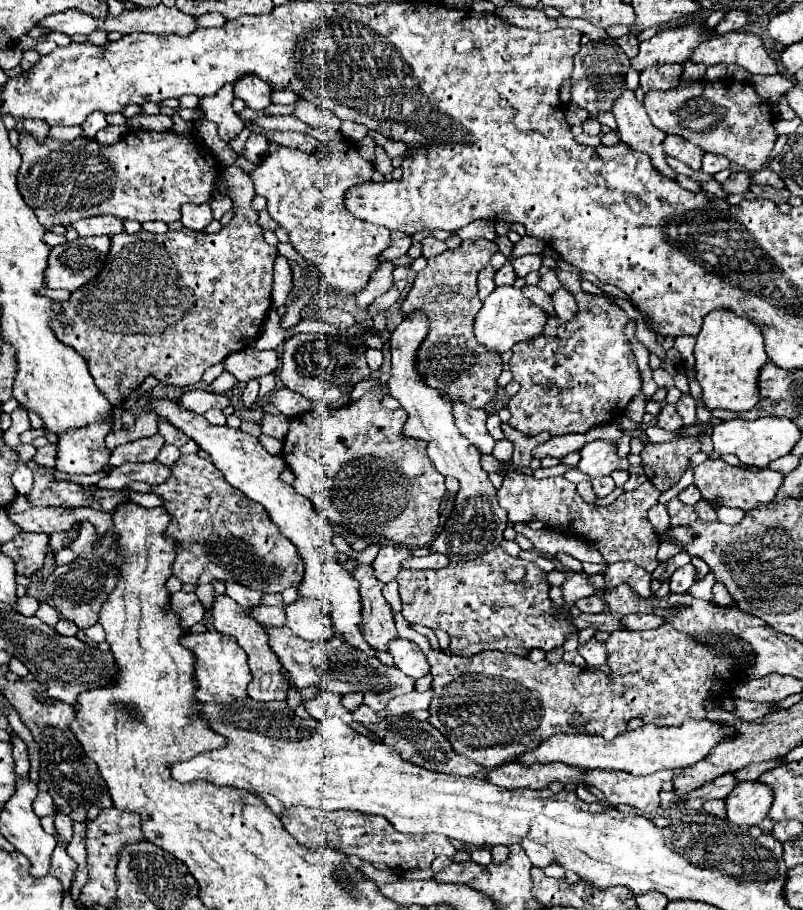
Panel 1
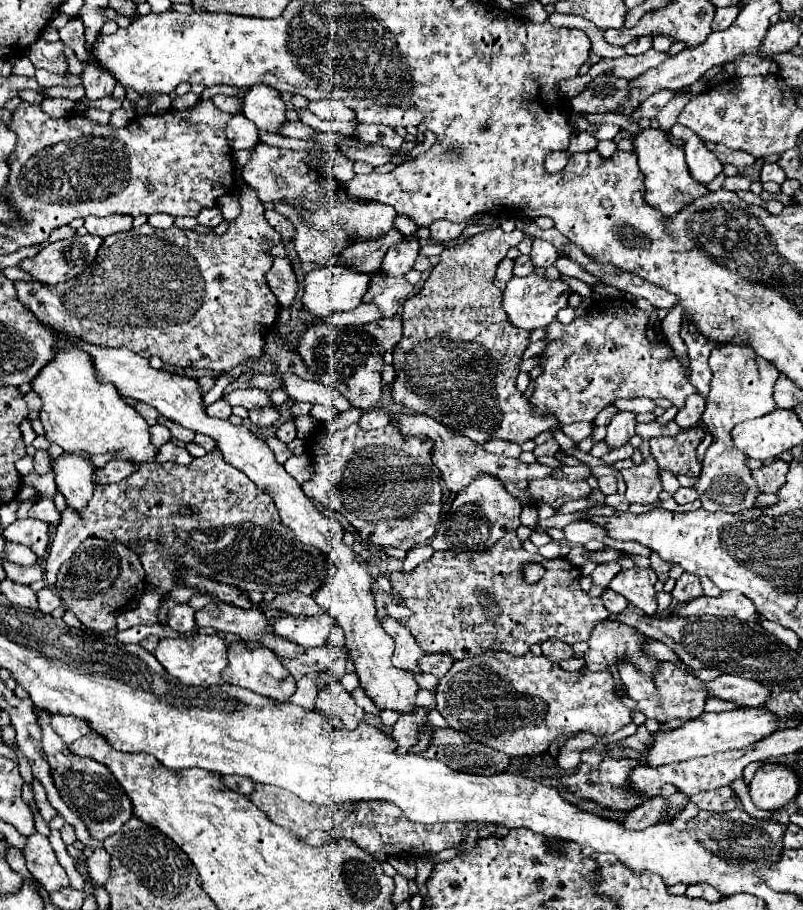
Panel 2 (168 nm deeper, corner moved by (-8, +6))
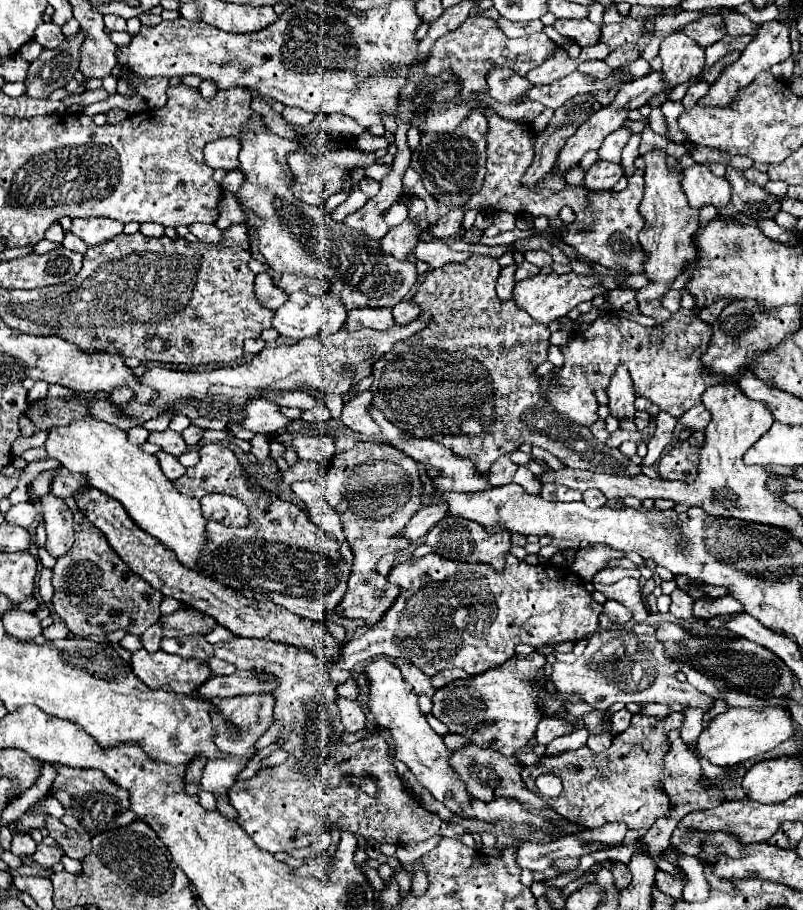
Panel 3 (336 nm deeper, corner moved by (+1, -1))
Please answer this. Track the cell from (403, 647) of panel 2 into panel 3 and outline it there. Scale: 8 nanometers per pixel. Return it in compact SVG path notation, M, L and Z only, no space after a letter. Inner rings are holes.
M395 658L393 664L401 670L403 678L413 686L413 692L415 692L415 694L427 694L427 696L433 696L435 688L431 686L427 674L423 674L421 670L417 670L411 662L407 662L407 660L403 660L403 658Z

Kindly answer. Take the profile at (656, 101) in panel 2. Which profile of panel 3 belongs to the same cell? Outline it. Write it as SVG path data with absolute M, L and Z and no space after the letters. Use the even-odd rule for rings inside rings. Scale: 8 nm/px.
M623 126L623 128L619 128L617 132L609 134L609 138L605 138L603 146L599 148L599 158L619 164L619 162L621 162L621 150L623 150L623 146L627 144L629 136L631 136L631 130L629 130L627 126Z

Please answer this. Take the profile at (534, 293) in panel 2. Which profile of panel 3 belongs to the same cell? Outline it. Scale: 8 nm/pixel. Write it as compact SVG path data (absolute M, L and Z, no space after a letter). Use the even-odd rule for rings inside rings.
M575 272L561 274L561 276L559 274L545 274L545 276L537 274L537 276L531 276L531 278L521 280L521 282L515 284L513 300L535 322L551 324L557 318L565 316L569 310L573 310L579 302L593 300L597 294L607 294L609 288L617 288L617 284L611 276L603 276L603 274L593 274L593 276L579 276Z

